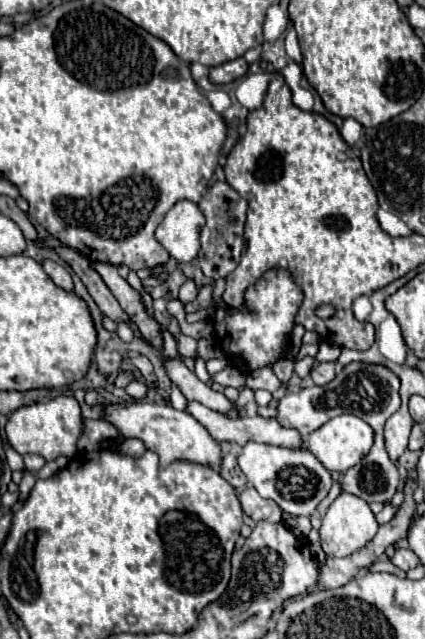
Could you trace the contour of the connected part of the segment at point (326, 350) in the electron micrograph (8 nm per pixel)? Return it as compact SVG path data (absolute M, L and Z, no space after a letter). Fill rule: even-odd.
M320 341L320 349L316 355L316 361L336 361L340 355L340 347L328 341Z

